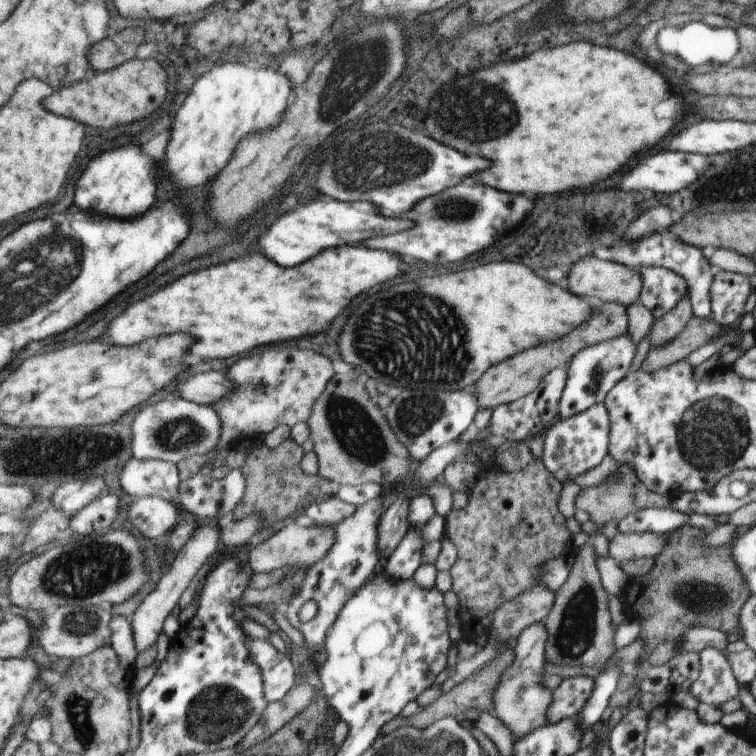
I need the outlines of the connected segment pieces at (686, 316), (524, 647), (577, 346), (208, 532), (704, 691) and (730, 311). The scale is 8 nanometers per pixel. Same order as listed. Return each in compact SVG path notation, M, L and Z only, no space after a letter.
M688 292L681 301L661 319L655 320L649 330L651 348L663 347L672 342L693 317Z
M545 622L533 624L522 631L514 643L514 660L500 677L493 693L494 714L508 727L514 739L520 739L549 724L547 708L552 704L553 691L544 687Z
M595 303L593 315L586 323L578 325L572 332L569 332L564 338L560 338L554 344L544 344L534 350L522 351L508 360L495 364L475 382L473 389L477 395L477 402L480 409L491 408L494 410L497 406L508 404L527 394L530 394L540 383L541 380L556 367L561 367L583 348L595 345L601 342L612 340L629 332L629 318L627 307L620 303Z
M218 524L215 526L202 526L195 528L194 534L187 540L183 546L183 550L179 552L176 558L171 560L171 563L167 566L165 574L157 582L156 589L153 592L148 593L146 598L143 598L143 602L136 609L135 613L130 618L130 624L132 627L134 642L138 652L150 648L153 644L156 644L156 640L160 638L162 634L162 626L166 617L172 612L174 606L176 606L178 599L182 596L182 592L188 588L190 580L196 576L196 572L208 562L208 558L216 555L218 550L218 538L220 536L221 529Z
M713 648L699 653L701 669L699 677L691 684L690 692L700 703L717 707L739 696L740 684L733 675L726 656Z
M714 270L714 280L710 287L711 318L724 326L734 326L744 316L744 304L755 280L747 274Z

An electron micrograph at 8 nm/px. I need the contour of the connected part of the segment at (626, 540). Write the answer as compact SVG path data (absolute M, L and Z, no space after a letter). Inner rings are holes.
M617 532L609 540L608 554L618 564L624 560L635 558L655 558L655 556L665 547L669 532L666 534L653 532Z

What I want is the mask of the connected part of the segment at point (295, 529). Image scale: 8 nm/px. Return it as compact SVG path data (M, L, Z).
M306 516L286 519L285 522L276 529L269 531L262 538L257 538L251 545L246 564L258 572L272 572L277 568L288 567L311 567L320 562L326 552L332 548L335 538L335 527L318 523L308 524Z

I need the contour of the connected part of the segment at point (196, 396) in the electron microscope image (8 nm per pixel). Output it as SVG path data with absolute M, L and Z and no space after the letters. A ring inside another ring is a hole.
M202 372L182 382L176 395L201 405L212 405L229 395L234 388L235 384L224 372Z

